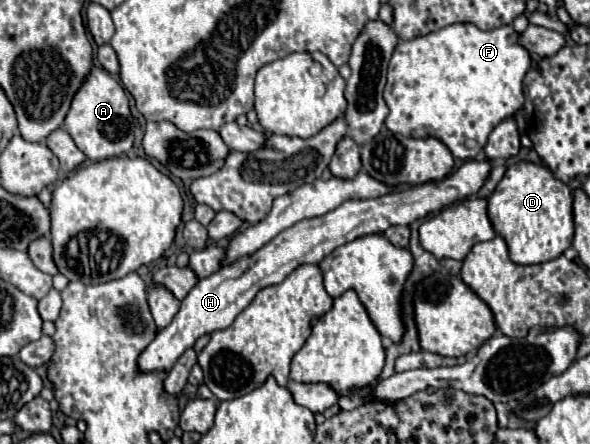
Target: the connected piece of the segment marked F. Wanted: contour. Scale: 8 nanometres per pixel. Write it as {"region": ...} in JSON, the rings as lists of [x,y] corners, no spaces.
{"region":[[[451,24],[415,40],[399,40],[385,84],[385,102],[389,106],[385,126],[411,138],[439,138],[455,158],[471,160],[485,148],[489,132],[523,106],[523,78],[529,66],[531,56],[519,44],[519,34],[513,26],[479,30],[473,24]]]}

